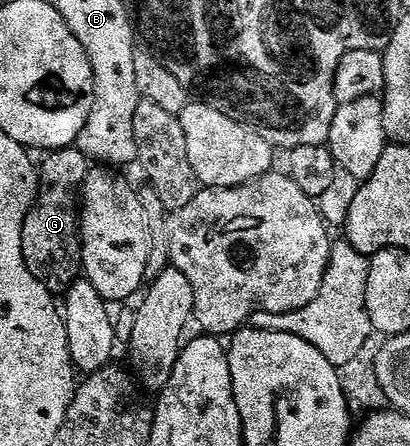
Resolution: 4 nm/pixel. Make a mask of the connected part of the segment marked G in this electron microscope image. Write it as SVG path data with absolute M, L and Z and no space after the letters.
M78 148L53 150L44 158L47 159L44 160L43 166L41 162L38 167L39 196L25 216L25 224L21 232L21 252L32 276L51 294L63 296L73 283L80 281L83 268L83 239L79 232L79 219L81 191L89 169L89 160Z

